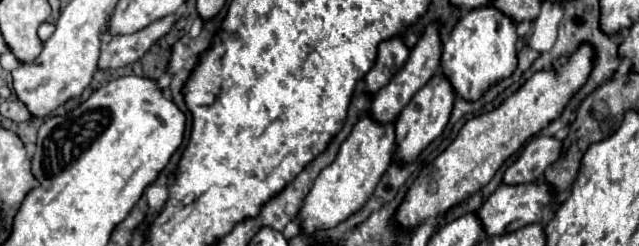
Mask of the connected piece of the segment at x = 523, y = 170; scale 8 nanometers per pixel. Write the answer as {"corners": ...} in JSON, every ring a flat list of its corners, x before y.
{"corners":[[535,137,531,139,517,161,507,167,503,175,505,185,527,185,537,183,543,177,547,165,551,165,559,157,561,141,553,137]]}

